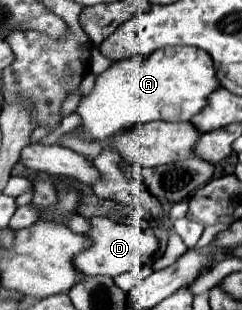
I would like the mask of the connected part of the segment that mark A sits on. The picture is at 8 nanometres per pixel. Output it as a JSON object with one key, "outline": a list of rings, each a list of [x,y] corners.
{"outline":[[[165,47],[151,53],[145,63],[137,63],[135,57],[113,63],[97,77],[93,91],[81,99],[77,113],[81,115],[81,125],[95,141],[109,141],[111,137],[129,131],[131,127],[151,121],[189,121],[207,105],[207,97],[219,87],[221,81],[215,77],[213,59],[207,51],[199,47]]]}

